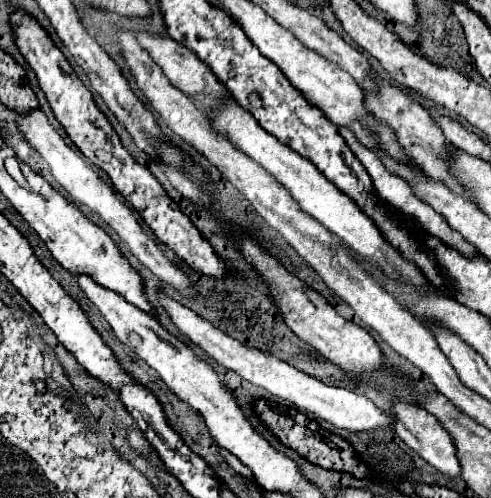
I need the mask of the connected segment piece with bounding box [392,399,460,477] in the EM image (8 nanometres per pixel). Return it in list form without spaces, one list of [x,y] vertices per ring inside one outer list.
[[[398,399],[394,401],[392,415],[396,419],[396,423],[394,423],[396,435],[410,449],[414,449],[426,463],[436,467],[442,475],[460,477],[460,461],[458,461],[458,455],[456,455],[456,445],[452,441],[452,435],[448,435],[448,431],[440,425],[440,421],[436,421],[438,417],[434,417],[432,413],[428,413],[422,407],[416,407],[416,405],[412,405],[412,407],[406,407],[406,405],[412,405],[412,403],[402,403]]]

